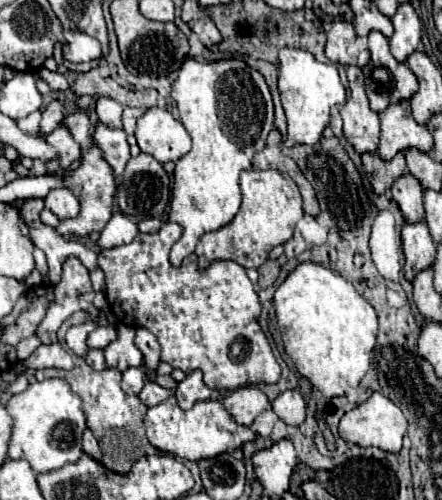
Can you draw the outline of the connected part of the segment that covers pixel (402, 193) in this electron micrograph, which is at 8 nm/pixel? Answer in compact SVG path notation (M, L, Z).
M402 174L392 184L392 198L398 202L408 222L418 222L424 218L422 194L424 194L424 188L412 174Z

